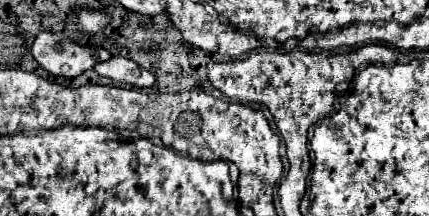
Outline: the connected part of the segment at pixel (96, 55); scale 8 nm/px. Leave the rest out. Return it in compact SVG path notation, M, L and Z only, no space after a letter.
M42 32L32 44L32 56L48 74L76 78L94 68L98 62L108 60L110 52L104 48L86 48L70 42L62 32Z

